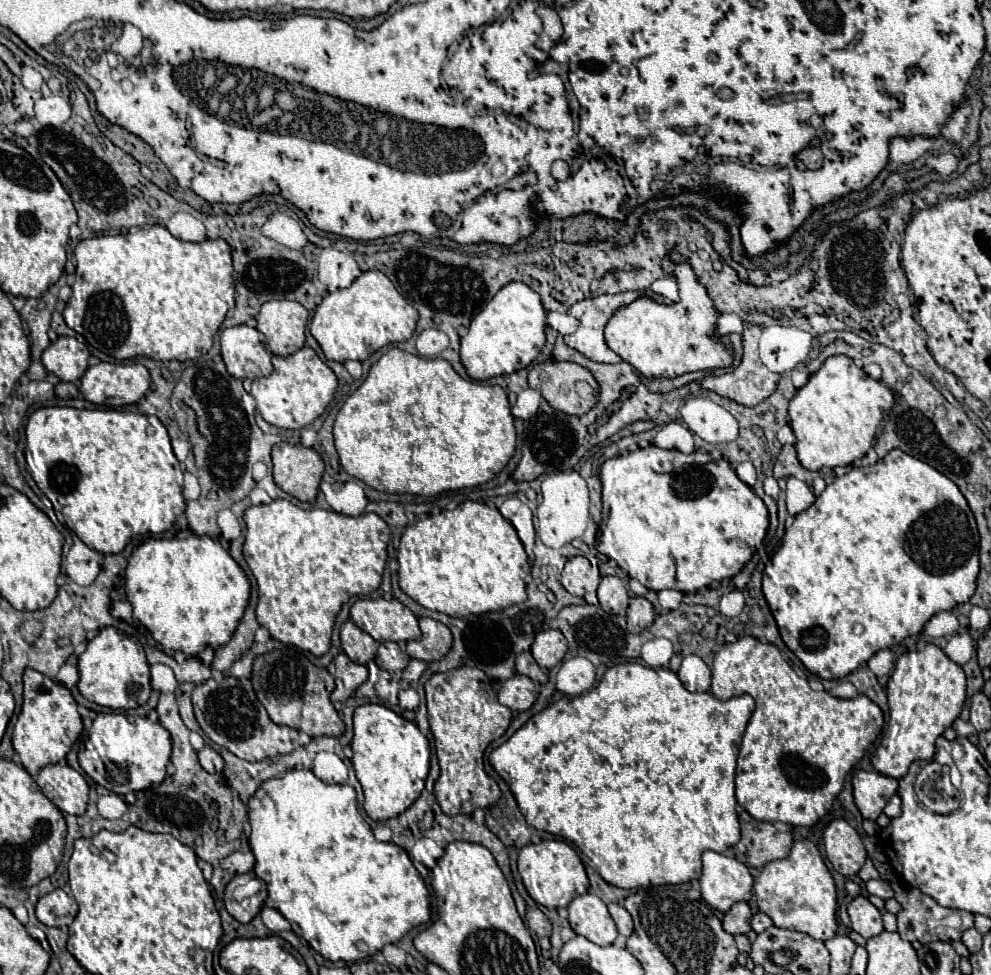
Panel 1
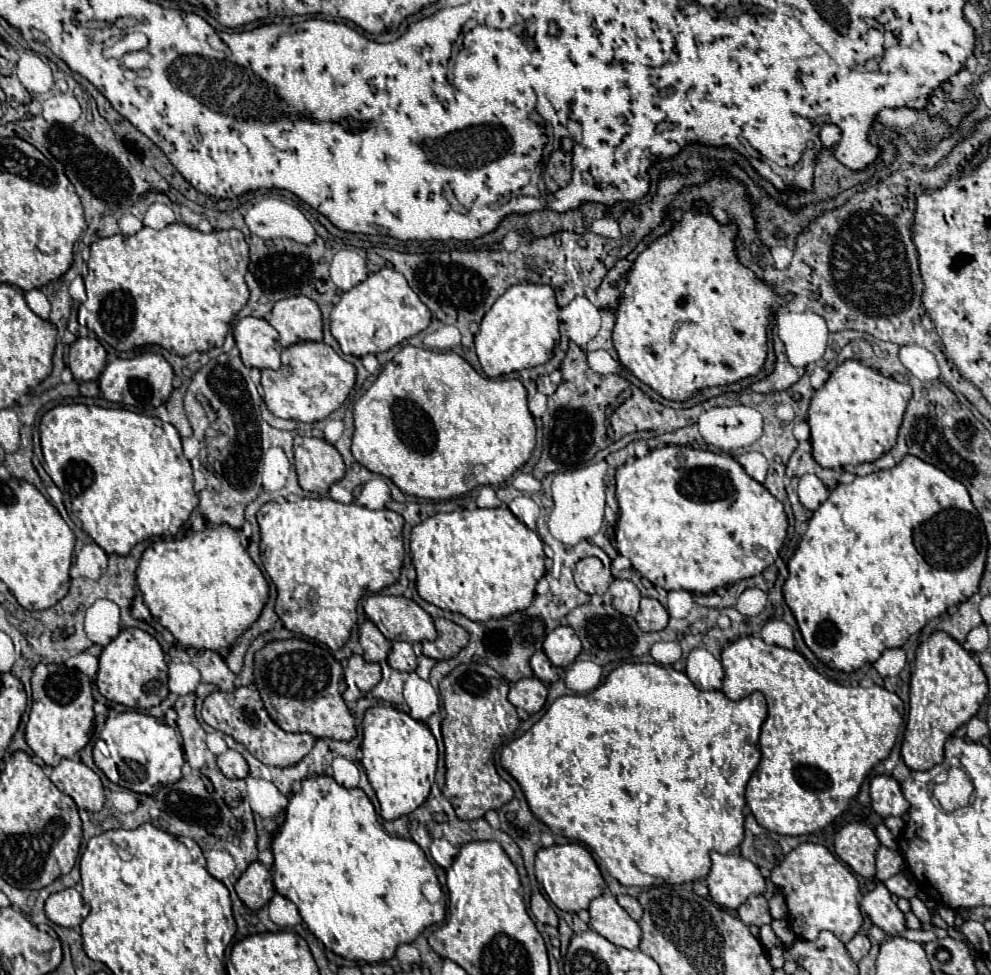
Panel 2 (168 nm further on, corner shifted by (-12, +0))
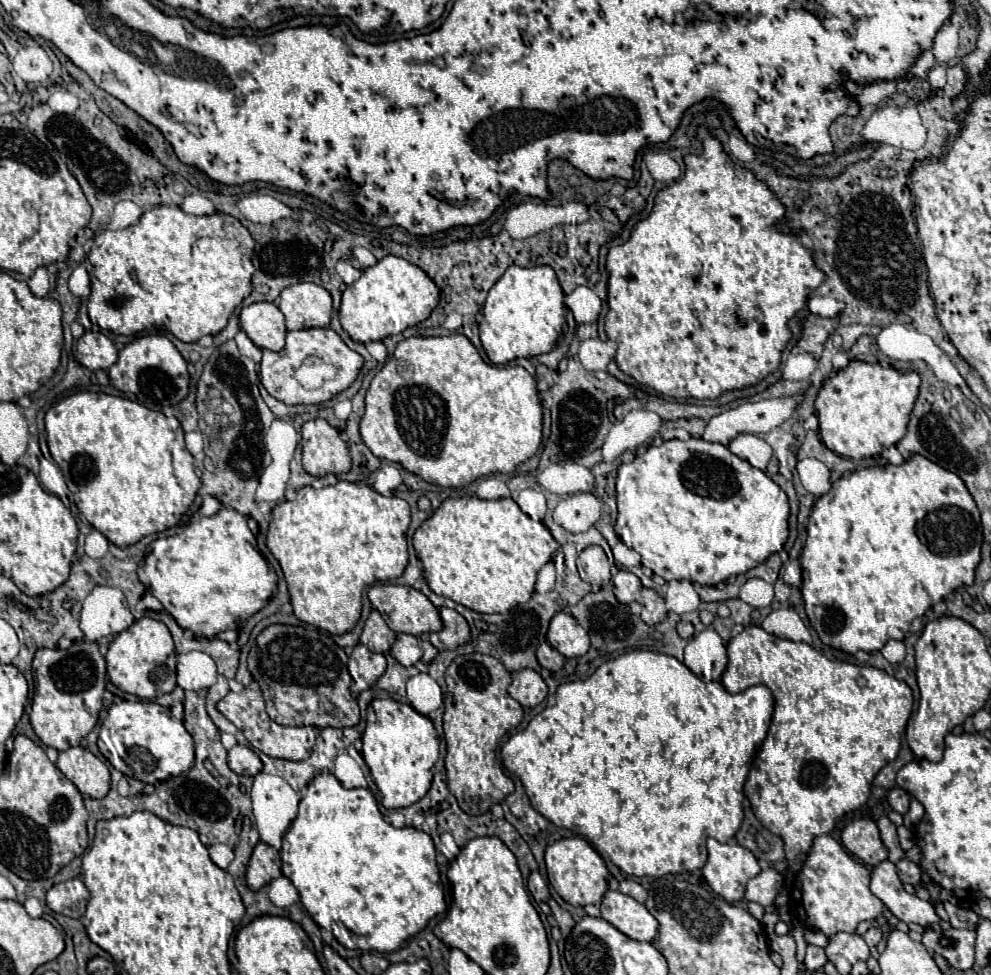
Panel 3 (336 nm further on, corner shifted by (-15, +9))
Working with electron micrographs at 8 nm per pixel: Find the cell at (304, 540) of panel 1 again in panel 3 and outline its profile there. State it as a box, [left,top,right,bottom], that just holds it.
[266,480,410,634]

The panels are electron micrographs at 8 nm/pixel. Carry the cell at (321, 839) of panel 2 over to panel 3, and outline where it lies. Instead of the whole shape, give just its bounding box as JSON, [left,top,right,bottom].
[282,774,446,952]

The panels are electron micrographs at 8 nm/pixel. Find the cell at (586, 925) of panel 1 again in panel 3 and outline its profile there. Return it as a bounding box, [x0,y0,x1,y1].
[602,890,658,940]

